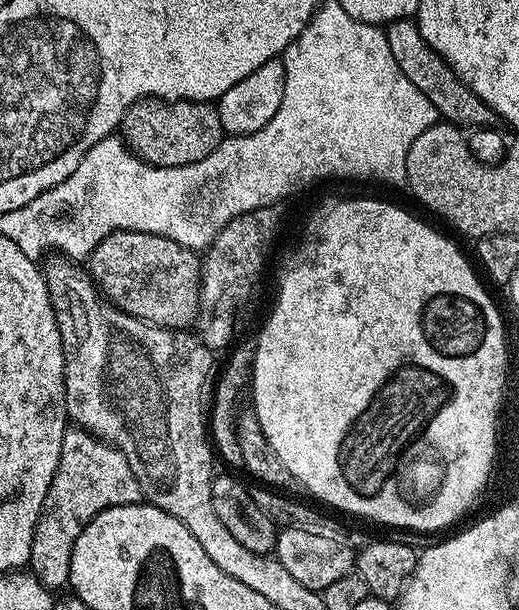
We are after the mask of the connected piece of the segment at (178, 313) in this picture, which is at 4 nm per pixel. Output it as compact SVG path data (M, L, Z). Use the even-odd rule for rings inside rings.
M111 232L91 251L89 275L116 308L162 328L183 330L201 309L201 260L196 249L148 232Z

